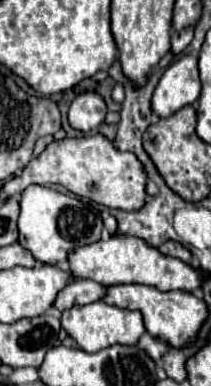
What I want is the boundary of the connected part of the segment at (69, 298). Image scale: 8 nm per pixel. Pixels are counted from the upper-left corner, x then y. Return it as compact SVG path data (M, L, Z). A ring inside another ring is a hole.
M77 278L75 282L71 282L71 286L67 286L67 290L59 292L59 298L55 300L55 306L59 310L67 310L67 308L77 306L77 304L97 302L97 300L105 298L105 292L107 292L107 286L103 286L95 280Z

